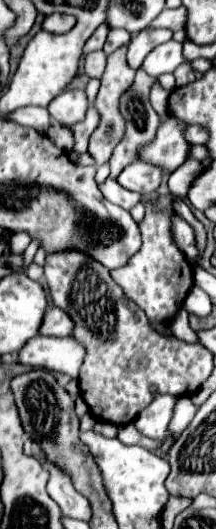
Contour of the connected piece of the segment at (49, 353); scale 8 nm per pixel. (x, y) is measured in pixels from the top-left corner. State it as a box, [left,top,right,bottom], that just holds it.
[19,336,87,380]

